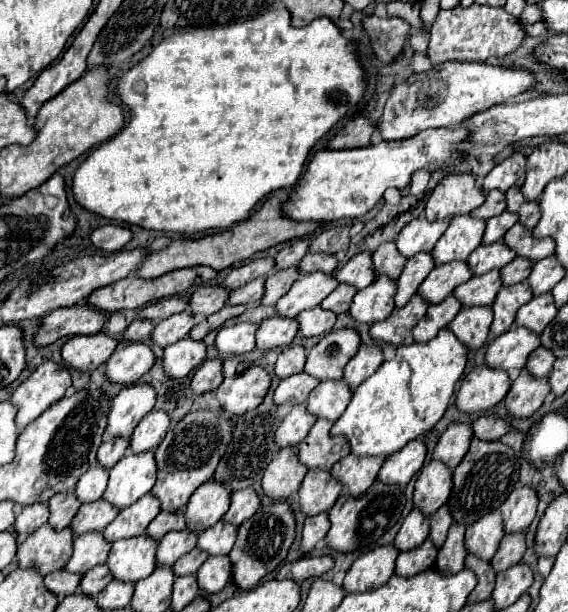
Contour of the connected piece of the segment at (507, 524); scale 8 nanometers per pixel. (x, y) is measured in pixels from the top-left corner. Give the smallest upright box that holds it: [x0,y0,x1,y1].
[501,487,537,535]

